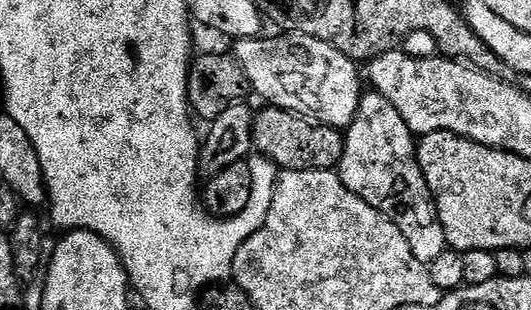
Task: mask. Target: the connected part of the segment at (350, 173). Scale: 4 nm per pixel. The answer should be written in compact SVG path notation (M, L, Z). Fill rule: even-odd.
M375 91L365 92L354 119L346 126L338 172L345 187L402 231L414 259L427 266L444 253L446 242L436 201L416 158L417 144L417 138L406 127L406 119L398 115L394 103Z

